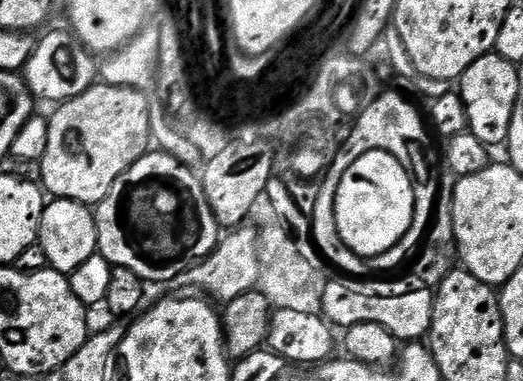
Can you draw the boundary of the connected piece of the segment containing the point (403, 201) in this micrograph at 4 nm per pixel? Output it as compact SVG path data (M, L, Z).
M379 150L354 158L352 168L344 172L336 192L336 224L340 228L344 244L348 244L348 248L352 248L352 252L358 255L359 259L371 260L388 252L413 224L414 194L411 175L401 166L396 156Z

